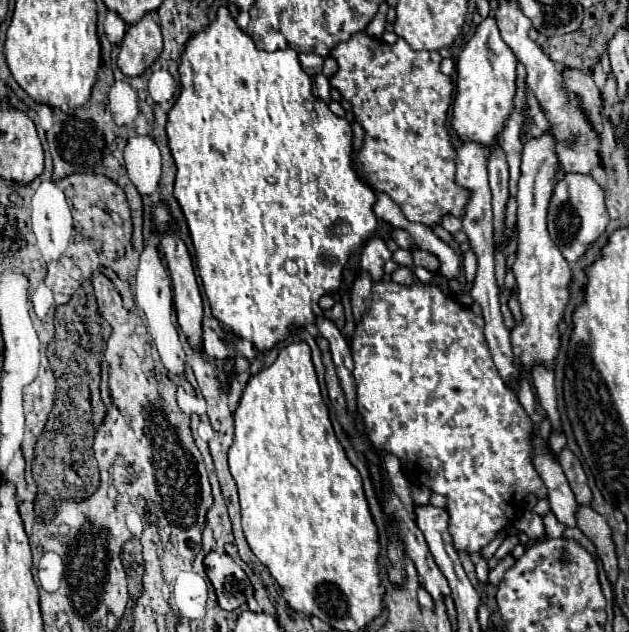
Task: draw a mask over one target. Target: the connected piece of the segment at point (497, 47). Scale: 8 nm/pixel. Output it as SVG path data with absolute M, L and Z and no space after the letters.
M492 16L484 18L470 42L460 52L456 62L456 98L454 98L454 120L452 128L458 132L460 140L476 140L484 146L492 146L502 126L512 110L512 98L516 92L516 56L504 44L498 24Z

